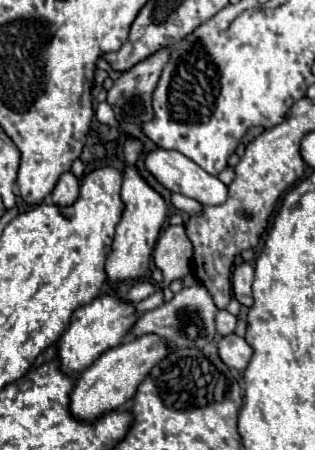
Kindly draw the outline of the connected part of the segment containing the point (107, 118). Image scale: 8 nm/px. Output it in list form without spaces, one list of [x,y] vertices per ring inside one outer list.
[[[98,103],[96,117],[98,117],[98,121],[100,121],[100,123],[104,123],[104,125],[120,129],[120,123],[116,121],[116,117],[114,117],[114,111],[112,111],[112,107],[110,107],[108,103]]]

